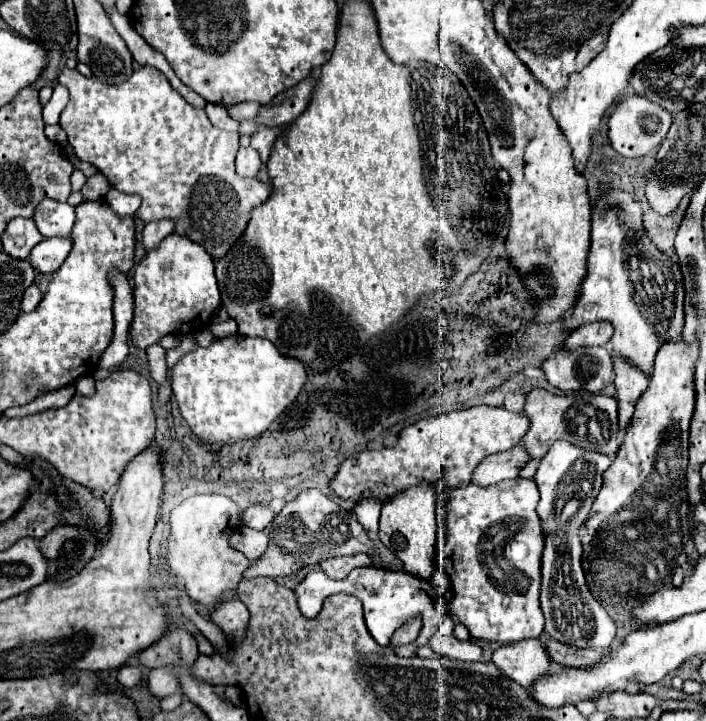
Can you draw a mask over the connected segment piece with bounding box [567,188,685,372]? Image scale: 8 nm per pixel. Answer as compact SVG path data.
M621 188L607 190L593 206L587 278L581 298L567 320L567 332L589 322L609 322L615 328L609 342L613 354L621 352L621 356L629 356L629 360L649 372L657 348L683 330L683 300L685 286L681 266L649 240L643 228L641 204Z

